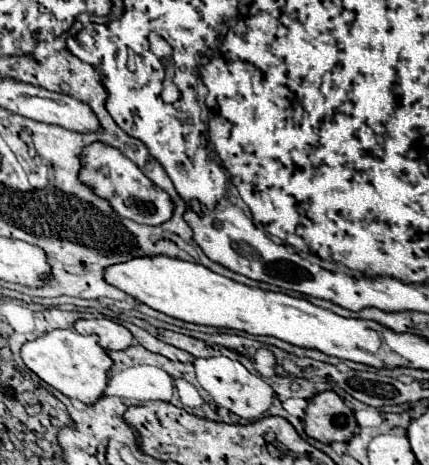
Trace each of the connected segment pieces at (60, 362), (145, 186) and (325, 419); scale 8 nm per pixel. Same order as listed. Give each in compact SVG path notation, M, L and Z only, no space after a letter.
M53 330L45 336L29 340L21 348L21 358L29 370L33 370L43 382L59 390L61 394L93 404L101 398L107 386L107 372L111 368L111 358L97 344L97 336L83 336L75 330Z
M95 142L85 148L81 160L85 166L79 172L79 178L85 184L89 184L97 192L97 196L109 200L109 204L113 206L113 210L119 216L135 220L139 224L147 224L147 226L159 226L159 224L171 220L175 204L171 202L169 194L165 190L161 190L157 184L153 184L129 158L125 158L121 152L117 152L117 148Z
M319 392L303 416L307 436L319 442L349 442L355 434L355 414L335 392Z

